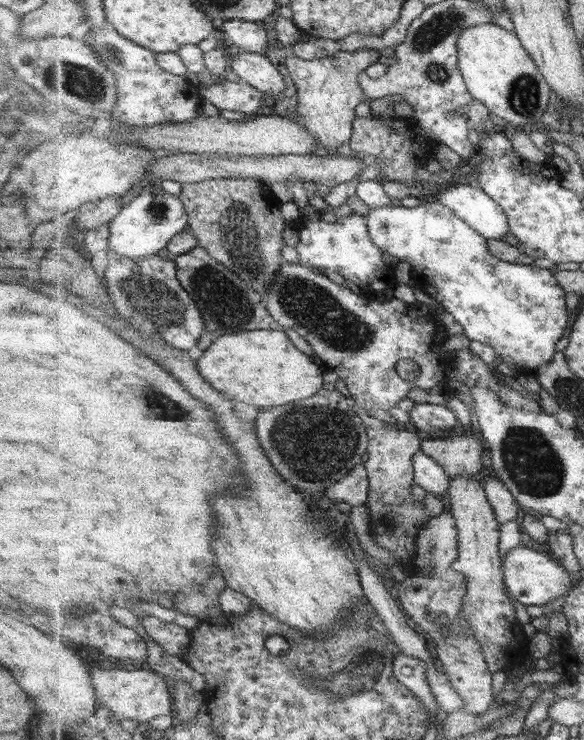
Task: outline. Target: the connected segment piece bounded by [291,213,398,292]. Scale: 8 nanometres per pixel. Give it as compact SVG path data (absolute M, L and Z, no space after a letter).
M351 213L345 221L331 219L325 222L324 219L313 220L305 216L297 219L293 225L298 232L299 242L296 245L296 250L299 254L299 262L309 268L317 267L318 269L328 269L341 275L345 280L352 281L359 287L369 289L371 291L387 290L387 288L394 288L398 285L395 275L397 271L394 266L387 266L383 260L383 250L381 250L371 238L368 231L368 222L358 213Z

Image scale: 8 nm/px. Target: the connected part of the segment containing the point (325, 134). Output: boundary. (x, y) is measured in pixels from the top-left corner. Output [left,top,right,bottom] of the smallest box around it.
[285,51,410,156]

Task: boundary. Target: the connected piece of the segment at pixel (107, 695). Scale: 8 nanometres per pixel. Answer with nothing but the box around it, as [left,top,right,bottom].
[90,666,174,722]

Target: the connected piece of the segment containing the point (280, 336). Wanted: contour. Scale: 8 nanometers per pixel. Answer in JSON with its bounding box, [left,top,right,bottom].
[196,330,326,408]

